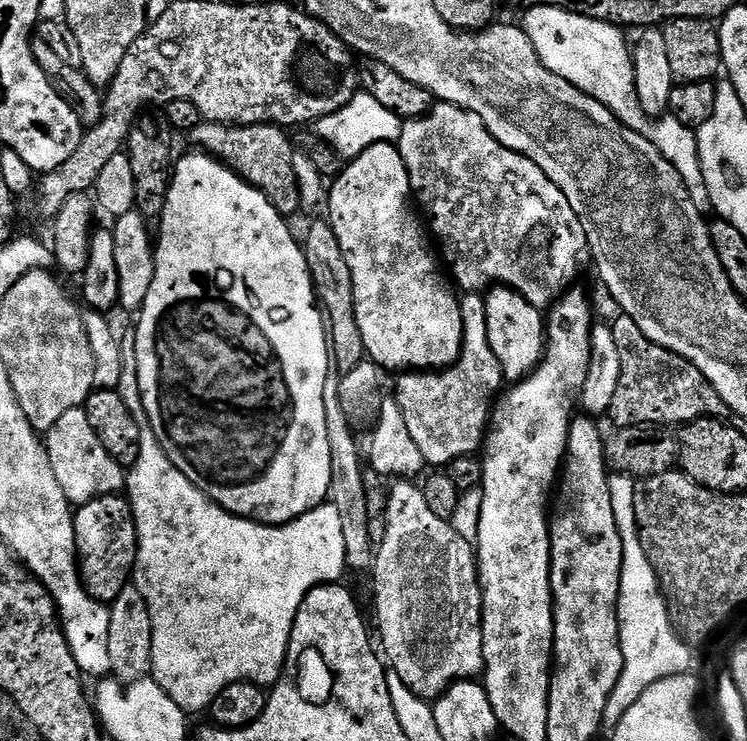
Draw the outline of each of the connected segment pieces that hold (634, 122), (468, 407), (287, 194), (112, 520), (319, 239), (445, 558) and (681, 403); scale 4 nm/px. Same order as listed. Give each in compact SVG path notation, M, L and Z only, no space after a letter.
M538 6L527 9L523 13L522 27L530 38L538 58L542 58L542 66L558 78L566 78L570 86L578 86L582 94L590 94L602 106L606 106L630 130L642 134L682 174L682 182L690 190L690 198L698 206L698 210L707 213L712 203L706 190L706 178L702 178L702 162L698 158L698 142L693 129L682 126L678 118L665 114L653 118L642 110L642 102L638 100L634 66L632 65L632 48L624 41L625 33L617 25L598 22L594 18L586 18L582 14L574 14L566 10L558 10L554 6Z
M470 292L463 297L464 351L455 364L439 370L416 370L397 379L400 381L396 384L394 399L402 418L406 418L406 430L410 430L410 438L414 438L414 446L418 446L425 465L446 466L454 458L473 455L483 445L493 407L505 387L504 371L490 346L490 334L486 330L484 301L485 297L479 292Z
M202 122L190 134L195 147L199 151L207 152L216 160L221 160L231 172L237 172L239 176L250 186L254 186L274 205L285 218L292 218L296 211L301 211L300 191L298 190L298 178L294 178L294 140L287 136L285 129L279 124L214 124Z
M127 495L100 496L79 505L74 512L74 534L76 559L85 590L93 599L111 605L133 579L136 567L136 519Z
M320 218L309 226L308 237L303 237L302 247L308 257L308 268L312 271L317 301L326 317L331 363L342 374L354 370L366 360L362 330L358 330L358 318L354 314L354 286L350 278L350 266L346 266L342 246L338 246L338 238L327 219Z
M408 478L401 479L401 484L392 484L388 494L388 513L386 514L386 538L378 545L374 552L374 567L371 569L370 577L372 576L372 588L376 591L376 624L380 627L380 640L384 643L383 655L386 657L386 664L391 671L398 674L398 678L402 678L402 682L406 682L406 686L410 686L410 690L414 690L414 694L418 694L426 701L432 702L442 695L451 684L455 684L457 680L471 680L479 677L484 671L484 643L482 642L482 597L480 595L480 574L478 571L478 561L473 545L466 538L462 538L462 534L458 534L458 530L452 527L451 523L442 518L438 518L438 514L434 514L434 510L430 510L430 505L426 502L423 491L419 487L412 485L413 481Z
M623 314L617 315L610 327L618 342L618 358L622 358L622 378L610 413L615 427L683 426L701 418L724 418L729 415L726 402L708 387L704 375L686 358L650 342L638 330L638 322Z

